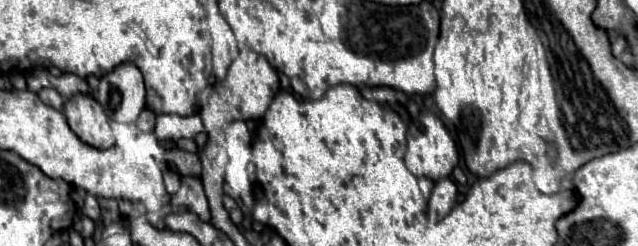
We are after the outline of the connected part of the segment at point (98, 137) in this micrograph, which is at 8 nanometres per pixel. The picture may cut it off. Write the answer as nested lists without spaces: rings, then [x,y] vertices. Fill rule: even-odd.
[[[76,94],[64,100],[64,116],[68,126],[94,148],[110,148],[114,144],[110,120],[98,100],[88,94]]]

